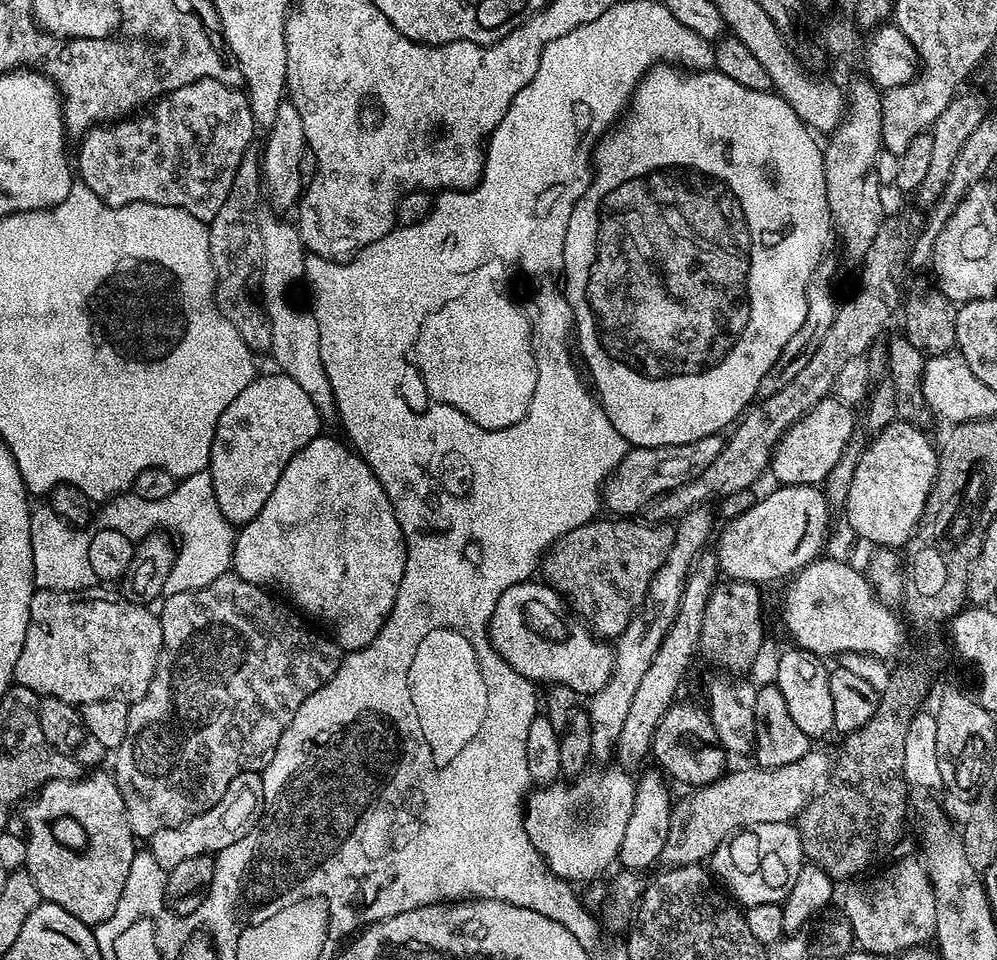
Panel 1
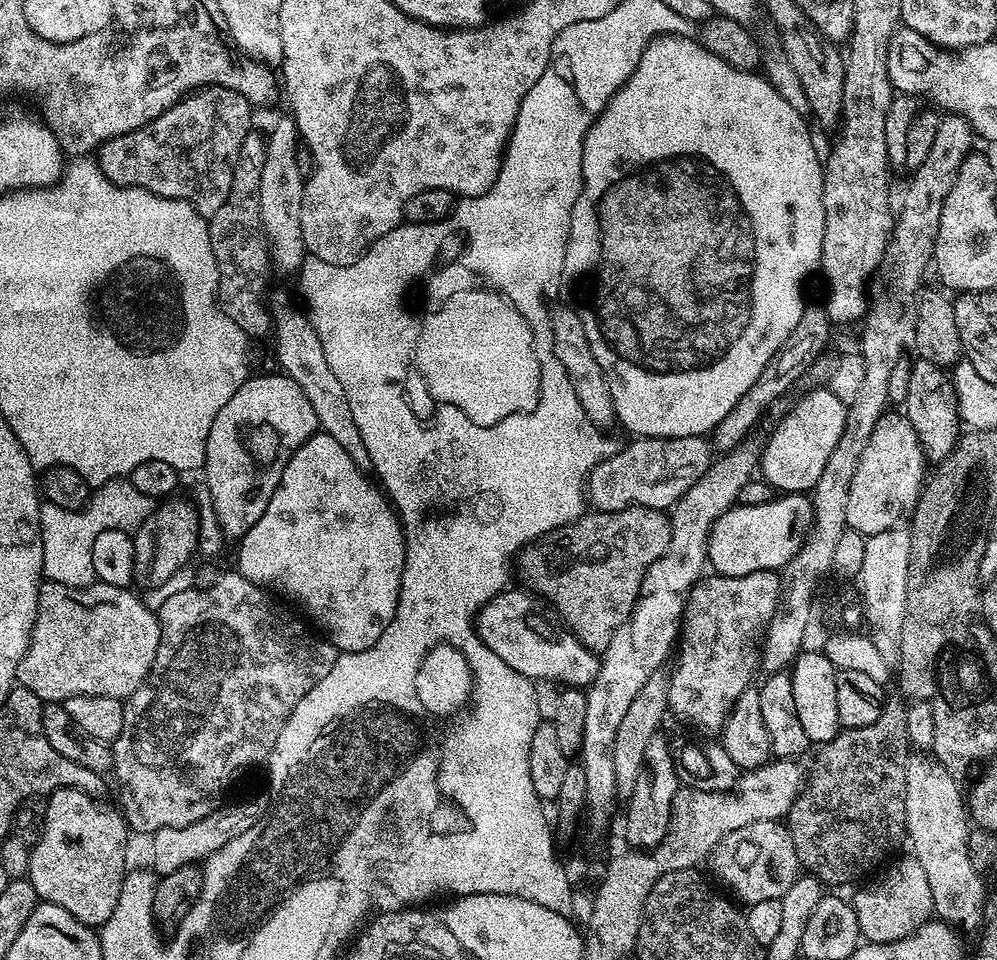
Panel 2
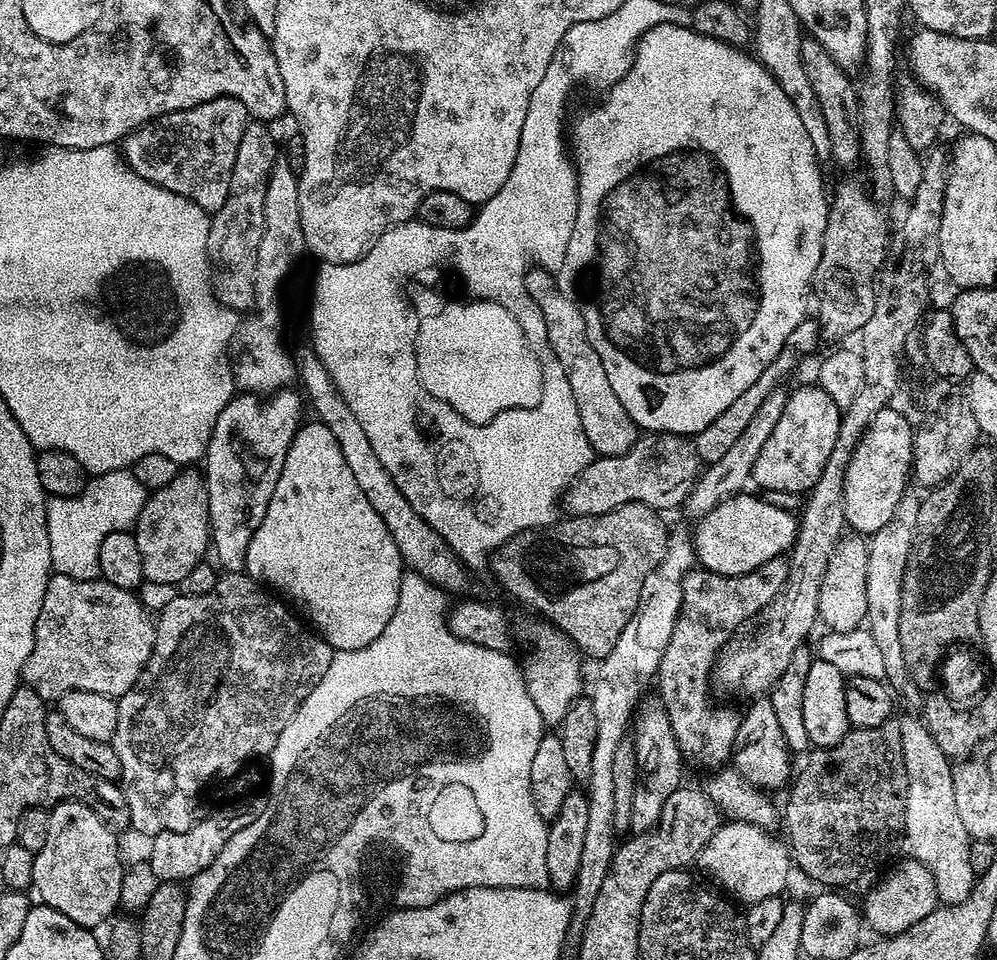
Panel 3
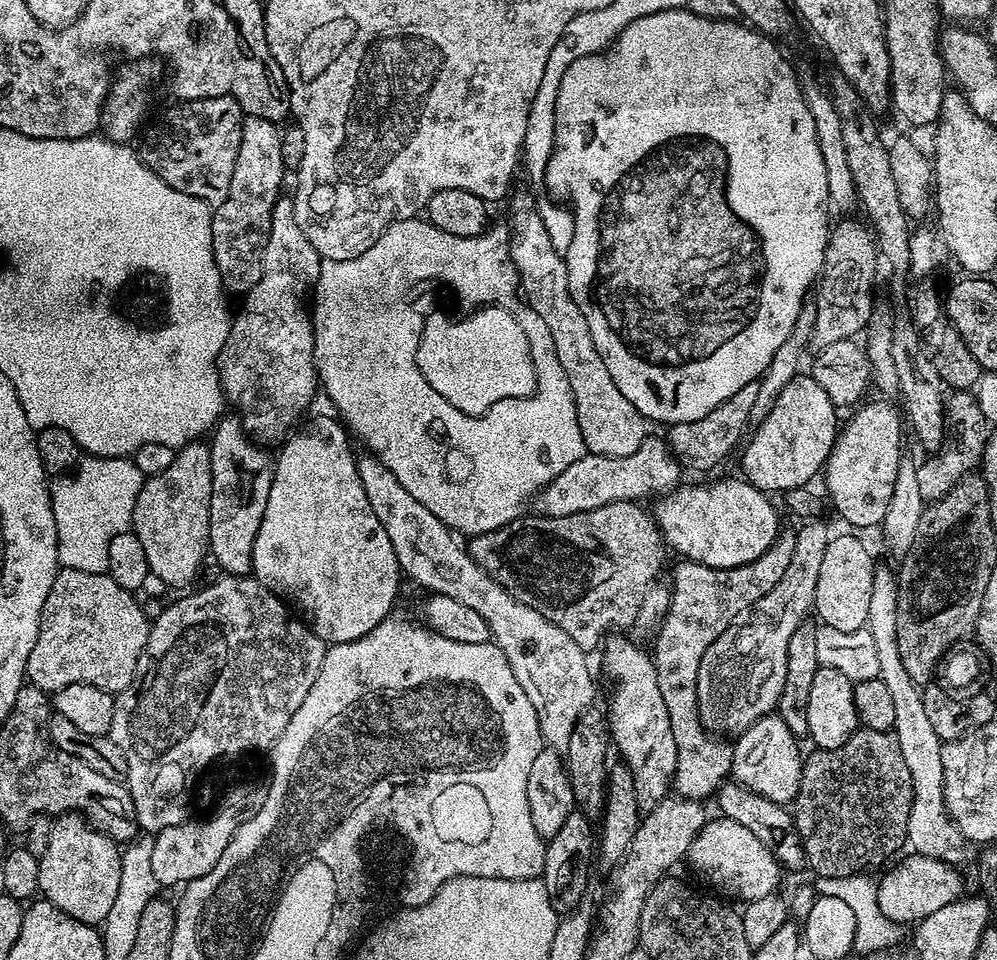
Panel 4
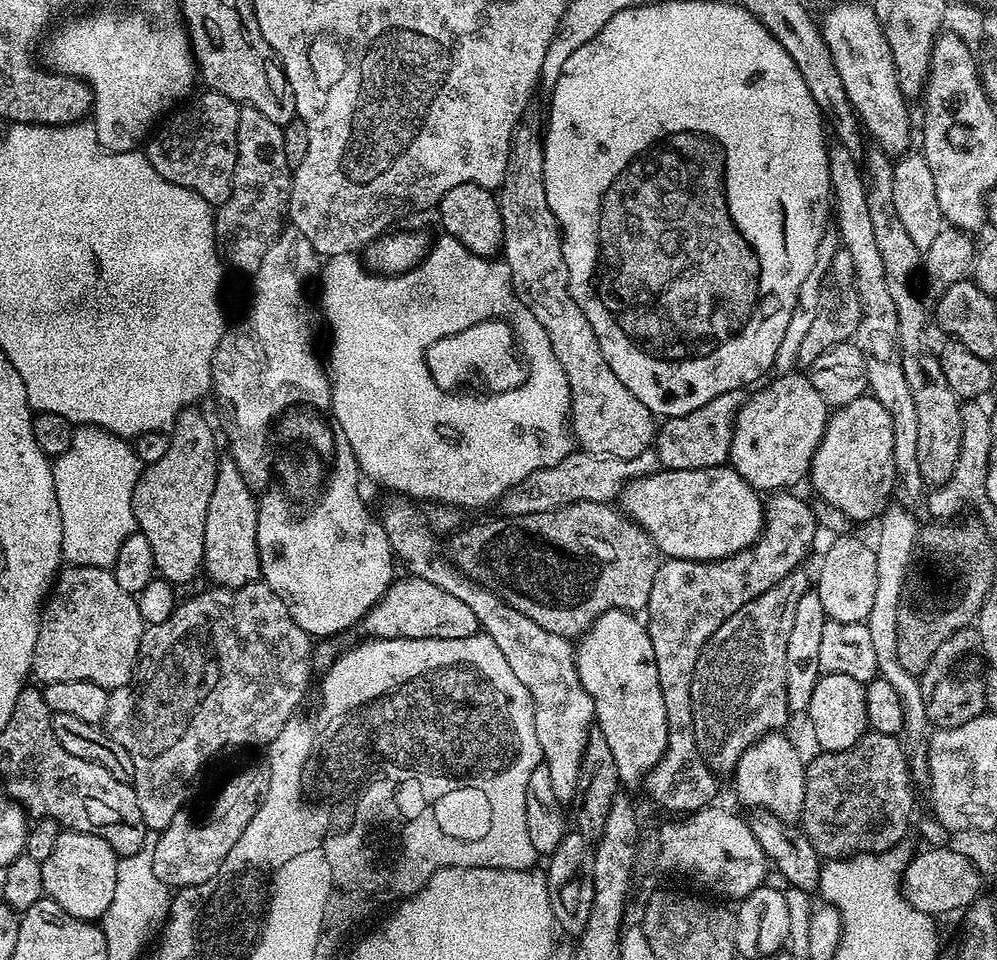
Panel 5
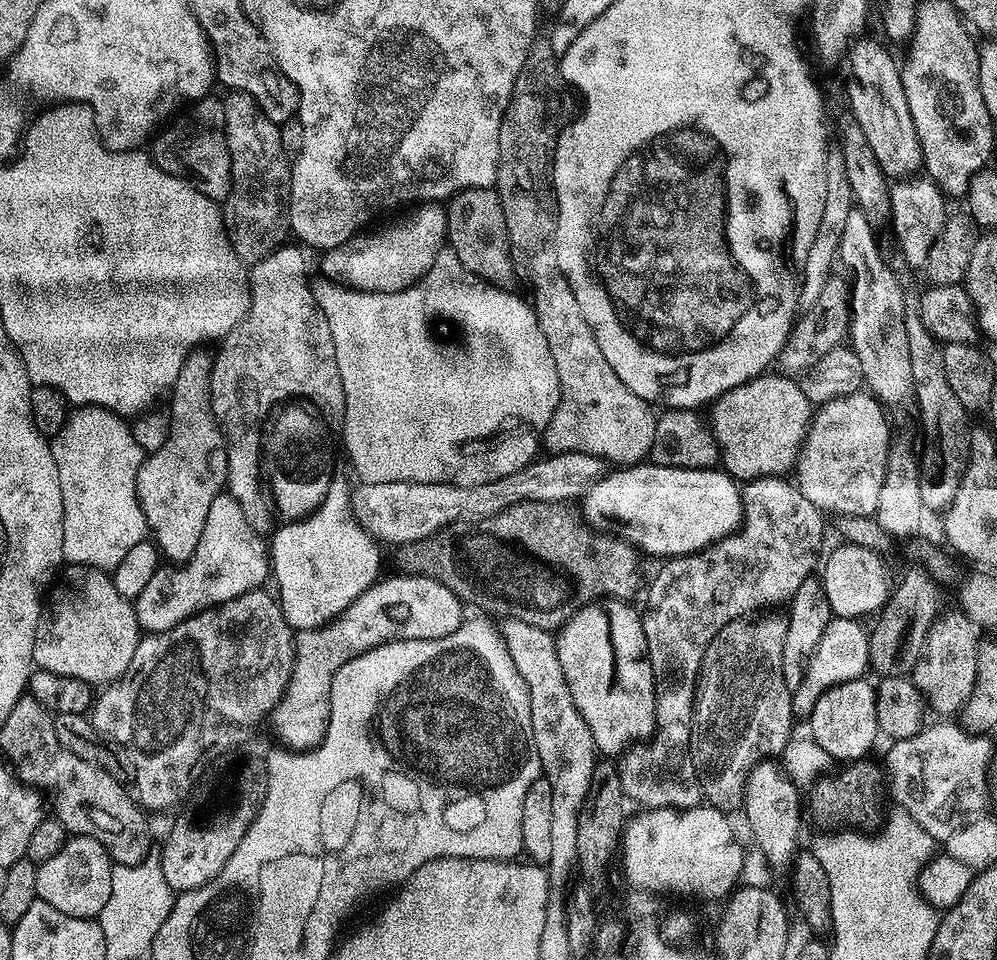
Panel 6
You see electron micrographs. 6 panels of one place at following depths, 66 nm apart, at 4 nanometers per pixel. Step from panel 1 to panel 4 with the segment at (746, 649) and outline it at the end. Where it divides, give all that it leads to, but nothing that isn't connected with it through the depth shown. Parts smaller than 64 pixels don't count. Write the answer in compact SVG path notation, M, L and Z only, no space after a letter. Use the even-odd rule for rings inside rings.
M784 530L777 535L766 554L754 562L733 568L711 568L681 559L672 572L668 608L659 621L656 645L650 648L650 655L658 674L658 690L662 690L662 702L666 702L666 714L670 714L670 726L674 730L676 775L672 778L672 788L677 796L707 801L707 796L708 799L715 797L732 775L732 744L713 738L700 725L696 697L698 662L702 654L706 654L706 646L728 628L739 612L778 586L782 574L786 574L786 566L790 566L790 558L794 558L795 541L795 531Z

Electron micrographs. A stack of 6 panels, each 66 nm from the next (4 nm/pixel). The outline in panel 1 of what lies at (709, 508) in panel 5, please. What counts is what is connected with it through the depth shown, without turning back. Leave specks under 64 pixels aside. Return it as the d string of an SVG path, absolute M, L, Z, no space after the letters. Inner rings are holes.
M785 484L773 487L769 496L761 495L752 509L746 510L740 517L723 525L724 533L720 536L720 546L716 549L718 568L725 572L728 580L745 580L751 584L767 586L771 580L787 581L796 575L800 569L811 564L813 560L821 559L824 543L830 540L828 523L834 515L828 499L824 497L819 487L810 484Z

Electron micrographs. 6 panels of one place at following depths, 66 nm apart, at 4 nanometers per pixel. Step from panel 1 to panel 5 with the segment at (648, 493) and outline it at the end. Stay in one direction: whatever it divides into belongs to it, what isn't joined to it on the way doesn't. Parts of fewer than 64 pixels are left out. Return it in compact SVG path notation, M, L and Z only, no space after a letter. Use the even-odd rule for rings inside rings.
M573 450L558 466L536 470L518 486L501 496L499 511L505 516L538 514L561 508L574 502L598 502L606 504L615 501L625 484L657 471L658 461L655 451L649 450L634 458L614 458L613 456L595 456L583 450Z

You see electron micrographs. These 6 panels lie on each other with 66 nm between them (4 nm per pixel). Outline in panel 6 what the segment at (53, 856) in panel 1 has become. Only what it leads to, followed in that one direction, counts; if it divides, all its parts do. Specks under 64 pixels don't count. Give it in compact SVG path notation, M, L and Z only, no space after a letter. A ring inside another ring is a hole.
M72 836L54 854L54 858L46 858L36 870L36 894L54 910L62 910L62 914L70 914L74 918L87 920L99 917L103 906L109 901L111 888L111 872L113 862L108 852L94 838L89 836Z

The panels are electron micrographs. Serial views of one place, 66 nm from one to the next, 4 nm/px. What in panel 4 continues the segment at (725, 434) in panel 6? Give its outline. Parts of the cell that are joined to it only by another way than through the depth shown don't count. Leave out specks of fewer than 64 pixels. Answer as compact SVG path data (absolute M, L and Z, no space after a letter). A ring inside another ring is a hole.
M797 374L790 382L786 382L770 414L766 414L761 424L755 425L753 432L756 433L747 437L743 445L744 457L740 460L744 467L743 479L765 494L783 494L806 486L810 478L823 473L828 463L828 455L838 435L836 415L836 405L830 402L826 390L814 382L811 374Z

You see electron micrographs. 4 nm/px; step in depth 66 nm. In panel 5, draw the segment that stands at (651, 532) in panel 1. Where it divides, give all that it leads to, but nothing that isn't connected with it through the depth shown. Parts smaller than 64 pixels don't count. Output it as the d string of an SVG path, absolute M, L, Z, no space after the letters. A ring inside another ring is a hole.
M574 502L549 512L501 515L499 519L461 527L446 544L446 555L462 575L498 594L502 602L538 622L542 630L565 638L579 638L599 616L612 608L631 613L635 613L636 608L647 609L650 586L654 586L654 574L658 574L662 553L646 530L639 528L619 507L611 503Z

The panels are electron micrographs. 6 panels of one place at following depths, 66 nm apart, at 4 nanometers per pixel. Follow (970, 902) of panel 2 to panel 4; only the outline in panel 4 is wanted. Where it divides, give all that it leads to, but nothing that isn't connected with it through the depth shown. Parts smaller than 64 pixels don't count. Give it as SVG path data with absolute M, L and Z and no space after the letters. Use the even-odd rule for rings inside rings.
M882 566L875 569L866 627L870 638L874 638L874 647L878 650L880 671L878 679L886 682L894 701L892 731L898 738L898 746L902 746L902 754L906 757L906 767L910 769L912 779L912 805L907 843L910 848L912 844L911 851L915 855L938 858L953 866L959 865L959 860L964 856L966 841L958 826L950 818L946 806L942 770L944 744L938 738L938 734L934 734L934 726L927 718L921 685L914 683L910 674L906 674L906 666L902 666L902 658L898 654L898 590L893 569L892 572Z

